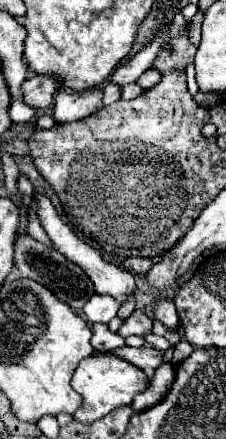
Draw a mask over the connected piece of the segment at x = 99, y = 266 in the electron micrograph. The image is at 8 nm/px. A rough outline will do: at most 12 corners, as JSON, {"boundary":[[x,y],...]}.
{"boundary":[[35,190],[37,216],[53,248],[83,268],[97,294],[125,302],[135,278],[103,260]]}

